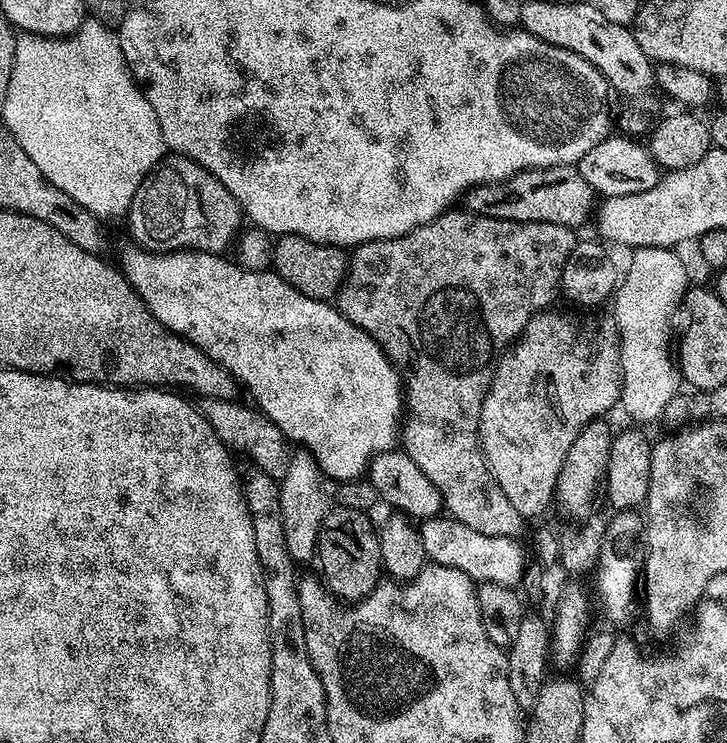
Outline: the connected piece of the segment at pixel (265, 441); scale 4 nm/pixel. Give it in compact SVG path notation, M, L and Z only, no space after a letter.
M201 399L198 407L206 422L210 422L214 434L218 434L220 441L237 457L245 456L251 467L261 468L266 474L270 474L270 478L279 482L282 478L286 478L290 442L282 434L282 430L278 430L278 426L274 426L274 422L270 422L270 418L263 412L252 406L247 408L240 403L236 400Z

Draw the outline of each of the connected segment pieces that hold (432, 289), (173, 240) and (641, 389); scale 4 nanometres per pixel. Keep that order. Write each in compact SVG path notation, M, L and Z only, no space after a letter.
M467 210L456 211L443 212L438 218L401 236L395 236L389 240L371 240L365 244L356 245L348 261L348 273L344 276L344 284L334 297L334 304L347 320L354 322L354 326L358 326L366 334L370 334L374 342L378 342L380 349L388 355L396 371L400 373L402 400L406 405L406 415L402 420L402 451L418 465L418 470L422 470L426 478L430 478L430 482L434 482L434 486L438 486L443 511L451 519L462 522L462 526L470 526L470 530L478 530L478 534L490 534L498 538L507 536L520 538L523 537L526 518L518 514L518 510L510 506L510 498L502 494L502 486L498 486L498 482L492 477L492 472L484 461L484 451L480 448L482 402L490 390L492 376L496 372L500 357L516 343L516 338L526 326L526 322L530 322L532 316L545 311L551 305L548 303L555 298L556 292L558 296L561 291L562 270L570 258L572 248L578 242L578 236L573 229L558 226L554 222L514 222L502 218L479 216Z
M175 154L165 155L164 159L153 168L151 174L138 186L138 190L132 199L132 205L128 207L126 221L128 228L137 245L147 248L149 252L179 252L191 250L193 252L223 253L224 247L230 245L237 239L241 231L242 213L240 203L198 162L194 162L185 156Z
M670 248L635 249L611 301L610 312L620 331L620 404L632 419L629 421L640 426L648 426L644 424L651 420L659 421L670 398L677 396L682 388L674 355L672 319L676 311L681 311L690 281L688 268L678 253Z

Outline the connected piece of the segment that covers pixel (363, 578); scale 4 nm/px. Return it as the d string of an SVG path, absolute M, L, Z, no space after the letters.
M333 507L324 519L316 543L315 559L320 560L319 575L332 595L344 602L365 600L382 580L380 534L370 517L362 510Z

